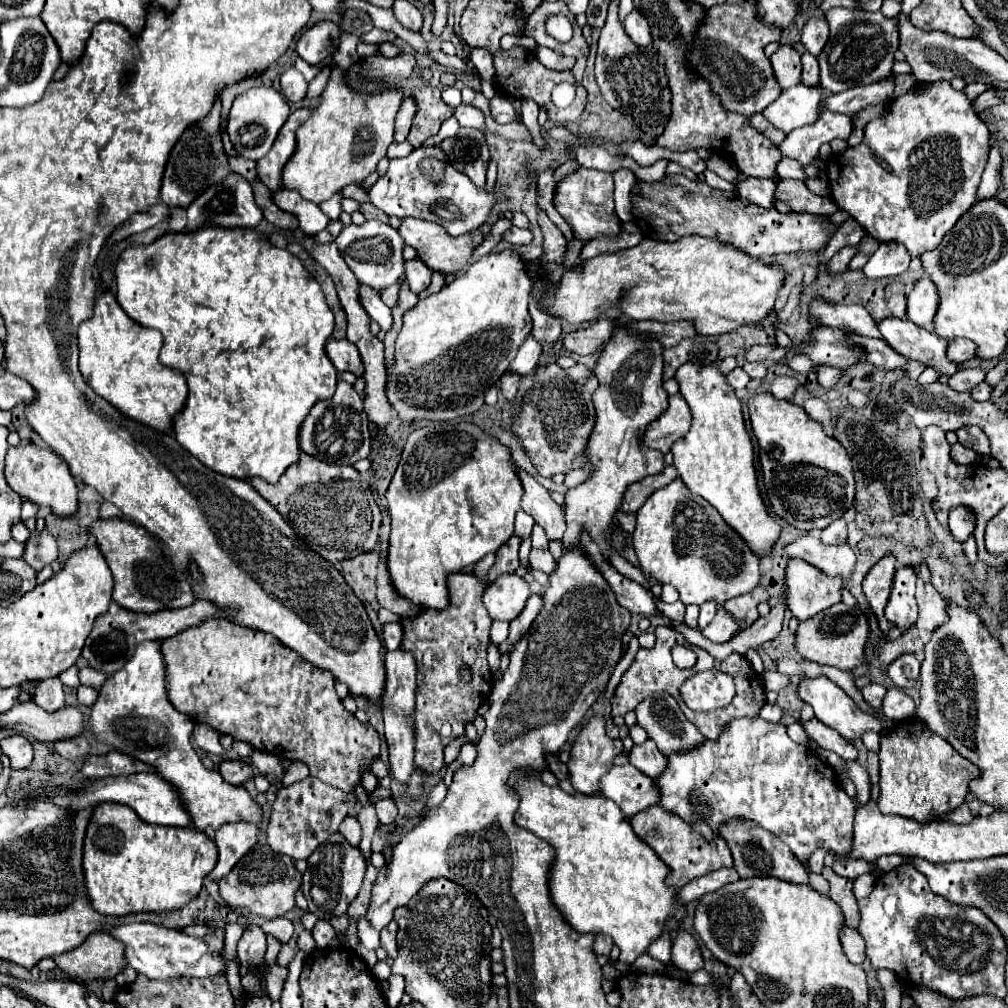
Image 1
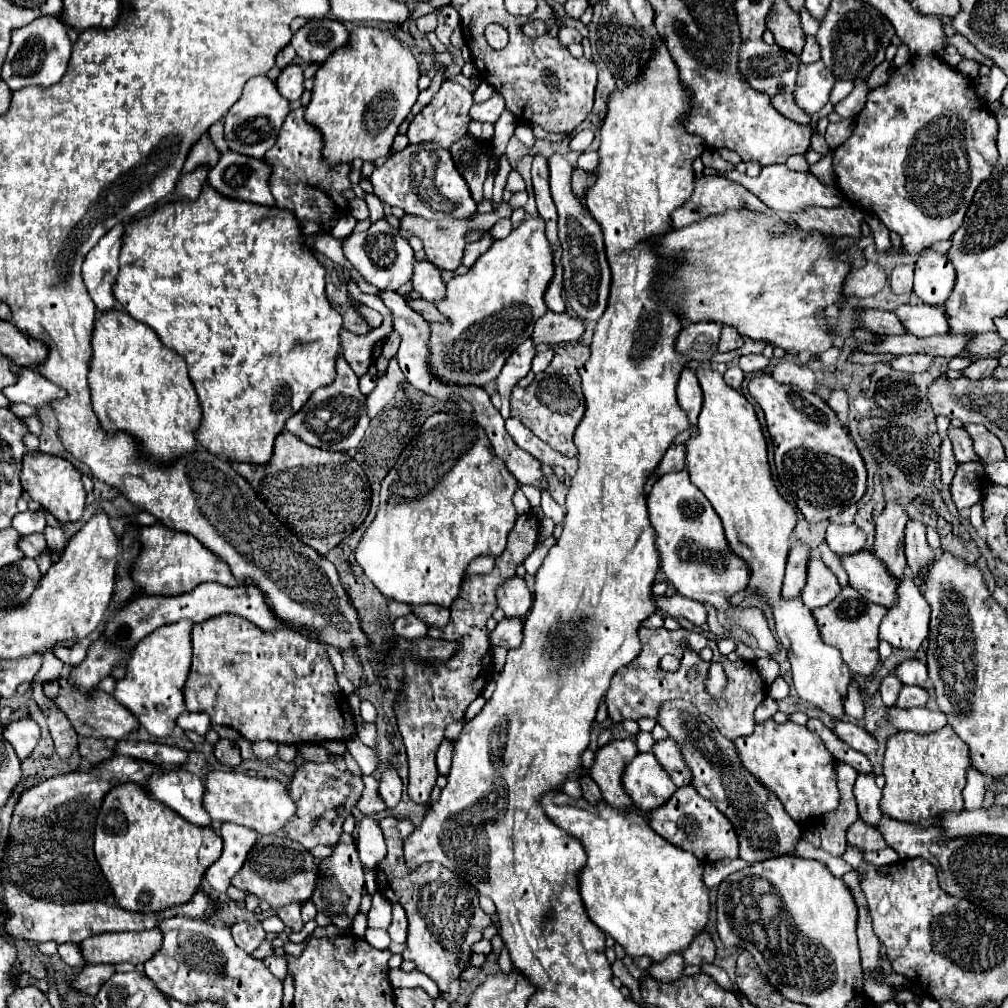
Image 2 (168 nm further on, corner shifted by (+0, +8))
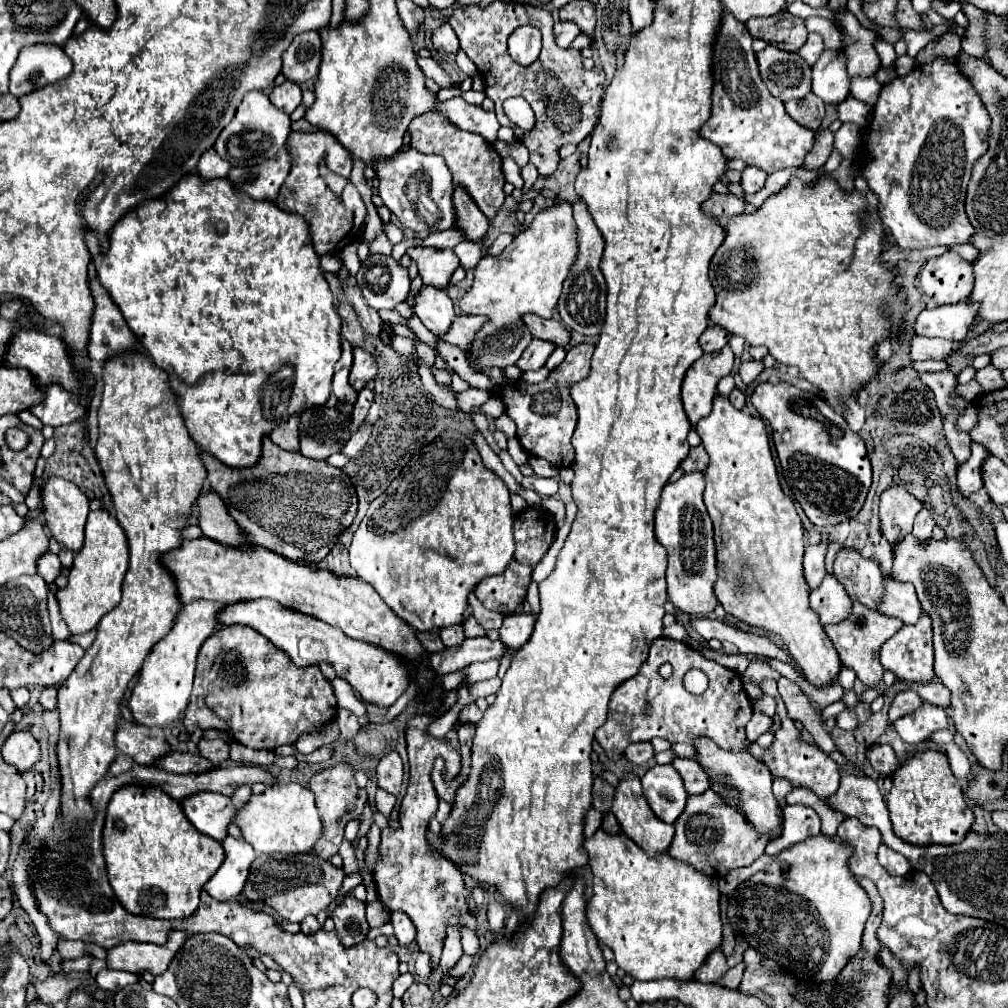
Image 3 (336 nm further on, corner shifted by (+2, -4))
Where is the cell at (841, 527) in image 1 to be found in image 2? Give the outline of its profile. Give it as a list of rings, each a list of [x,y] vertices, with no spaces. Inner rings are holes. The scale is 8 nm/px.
[[[831,522],[829,528],[827,528],[827,534],[825,534],[825,540],[837,556],[851,556],[851,554],[857,554],[857,552],[865,550],[867,536],[855,524],[841,526],[841,524]]]

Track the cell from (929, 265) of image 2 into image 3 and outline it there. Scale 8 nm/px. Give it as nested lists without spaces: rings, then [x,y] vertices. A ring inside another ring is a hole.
[[[953,252],[931,258],[921,268],[917,280],[923,294],[927,294],[937,306],[957,304],[965,300],[973,288],[971,264]]]

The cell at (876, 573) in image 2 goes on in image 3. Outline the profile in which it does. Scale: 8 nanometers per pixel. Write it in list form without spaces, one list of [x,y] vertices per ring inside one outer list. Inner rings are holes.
[[[891,576],[885,578],[885,594],[877,604],[877,612],[901,618],[905,624],[915,624],[917,618],[923,614],[915,588],[905,582],[897,582]]]

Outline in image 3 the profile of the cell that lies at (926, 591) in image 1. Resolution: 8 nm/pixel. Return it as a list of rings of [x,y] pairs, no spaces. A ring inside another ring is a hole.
[[[925,506],[917,518],[915,518],[915,524],[913,524],[913,536],[917,538],[917,542],[927,542],[931,538],[931,530],[935,528],[935,520],[931,516],[931,510],[929,506]]]

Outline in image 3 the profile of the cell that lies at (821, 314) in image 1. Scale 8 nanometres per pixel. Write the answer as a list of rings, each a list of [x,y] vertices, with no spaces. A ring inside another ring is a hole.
[[[913,336],[909,340],[911,360],[947,360],[951,350],[953,350],[951,340],[925,338],[925,336]]]

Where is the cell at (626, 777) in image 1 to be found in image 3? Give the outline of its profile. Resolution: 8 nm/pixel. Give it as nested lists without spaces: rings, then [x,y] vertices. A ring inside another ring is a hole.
[[[655,764],[651,770],[645,772],[641,784],[643,794],[655,816],[667,824],[673,824],[677,816],[683,812],[687,800],[683,780],[679,778],[677,770],[671,764]]]

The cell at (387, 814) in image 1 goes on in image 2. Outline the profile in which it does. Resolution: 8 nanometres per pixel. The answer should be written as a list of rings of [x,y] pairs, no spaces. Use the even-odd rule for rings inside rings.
[[[389,764],[387,770],[381,772],[381,780],[379,780],[379,794],[383,796],[383,800],[385,800],[385,804],[389,808],[393,808],[393,806],[399,804],[399,800],[401,800],[401,788],[403,788],[403,784],[401,784],[399,772],[395,770],[393,764]]]

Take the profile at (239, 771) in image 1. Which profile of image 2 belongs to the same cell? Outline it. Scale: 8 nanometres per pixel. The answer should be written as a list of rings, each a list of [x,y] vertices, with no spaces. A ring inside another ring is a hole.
[[[221,738],[215,746],[213,746],[213,754],[215,758],[225,764],[225,766],[239,766],[241,764],[241,752],[237,748],[237,744],[233,740]]]

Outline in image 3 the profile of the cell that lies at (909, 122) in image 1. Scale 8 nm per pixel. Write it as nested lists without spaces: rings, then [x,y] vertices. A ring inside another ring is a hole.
[[[939,58],[931,64],[919,64],[907,76],[897,76],[883,86],[879,100],[873,106],[873,118],[871,118],[869,126],[863,128],[863,136],[861,136],[863,158],[859,160],[859,170],[855,172],[855,176],[863,176],[869,184],[869,188],[877,194],[877,198],[879,198],[877,214],[879,214],[883,226],[893,234],[893,238],[901,250],[921,250],[921,248],[929,248],[929,246],[953,246],[953,244],[969,242],[971,234],[975,232],[971,222],[967,220],[967,214],[963,210],[963,202],[965,202],[965,192],[967,192],[967,184],[971,178],[973,162],[977,162],[977,158],[981,158],[981,154],[985,154],[987,146],[989,146],[989,114],[987,114],[979,94],[975,92],[971,82],[959,72],[955,58]]]

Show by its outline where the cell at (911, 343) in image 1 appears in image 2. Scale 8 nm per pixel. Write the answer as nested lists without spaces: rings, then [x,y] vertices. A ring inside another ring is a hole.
[[[905,304],[895,310],[909,334],[919,338],[949,332],[949,320],[943,306],[929,304]]]

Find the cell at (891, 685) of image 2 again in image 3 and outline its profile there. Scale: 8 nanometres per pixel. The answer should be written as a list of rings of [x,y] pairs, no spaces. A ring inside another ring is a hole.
[[[907,688],[907,690],[901,690],[899,694],[895,694],[891,706],[889,706],[889,722],[895,722],[899,720],[901,716],[905,714],[911,714],[915,708],[919,708],[923,704],[923,700],[917,696],[915,690]]]

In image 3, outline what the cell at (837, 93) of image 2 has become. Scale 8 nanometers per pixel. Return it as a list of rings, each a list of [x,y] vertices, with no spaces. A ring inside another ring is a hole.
[[[849,96],[837,106],[837,114],[841,122],[855,122],[855,124],[867,126],[871,120],[871,106]]]

